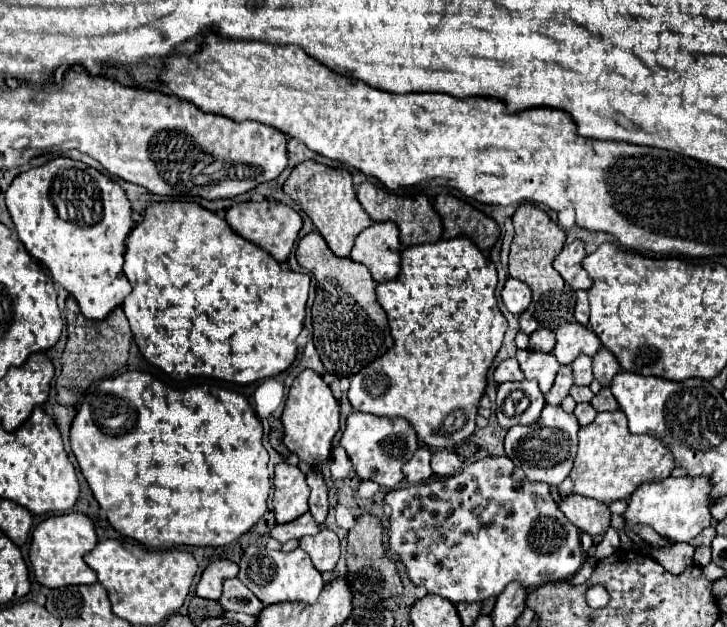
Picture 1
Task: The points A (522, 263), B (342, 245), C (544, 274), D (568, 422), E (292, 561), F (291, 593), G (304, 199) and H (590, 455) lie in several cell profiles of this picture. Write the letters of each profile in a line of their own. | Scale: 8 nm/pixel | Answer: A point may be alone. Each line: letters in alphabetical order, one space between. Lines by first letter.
A C
B G
D
E F
H

